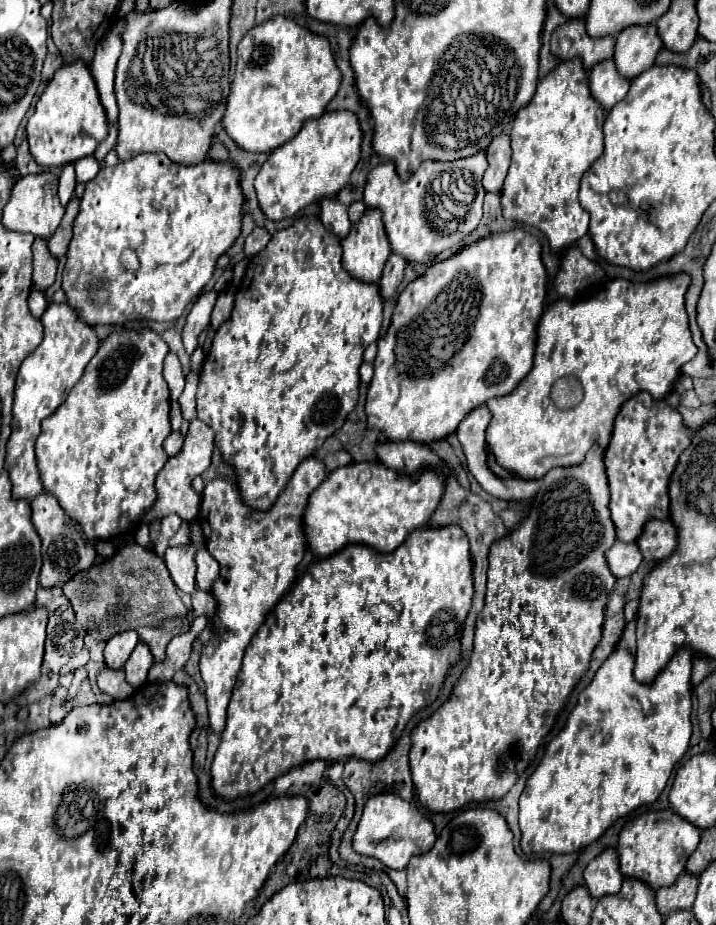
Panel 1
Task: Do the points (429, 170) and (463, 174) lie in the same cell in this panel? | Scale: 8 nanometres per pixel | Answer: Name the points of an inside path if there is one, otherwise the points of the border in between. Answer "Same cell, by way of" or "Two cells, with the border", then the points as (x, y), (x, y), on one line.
Same cell, by way of (453, 166)

